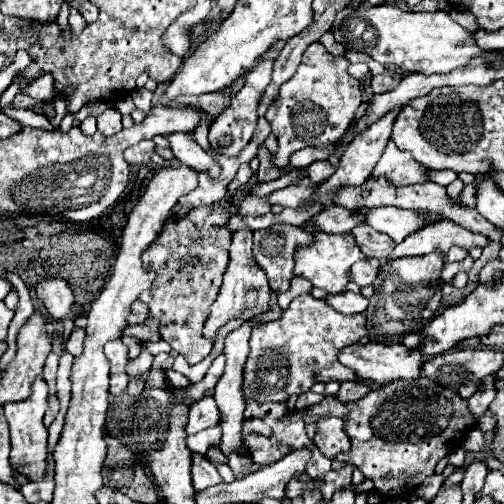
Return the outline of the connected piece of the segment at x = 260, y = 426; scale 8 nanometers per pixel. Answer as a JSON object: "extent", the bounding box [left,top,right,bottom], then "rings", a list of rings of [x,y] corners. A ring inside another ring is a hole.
{"extent":[243,420,271,434],"rings":[[[251,420],[251,422],[245,422],[243,424],[243,434],[249,434],[249,432],[259,432],[259,434],[271,434],[269,432],[269,426],[265,426],[263,420]]]}

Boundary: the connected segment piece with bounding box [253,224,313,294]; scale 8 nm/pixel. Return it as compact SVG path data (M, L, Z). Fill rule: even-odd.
M273 224L271 228L253 232L253 256L265 270L273 292L283 294L289 290L294 277L295 250L311 242L313 236L309 238L301 228L289 224Z

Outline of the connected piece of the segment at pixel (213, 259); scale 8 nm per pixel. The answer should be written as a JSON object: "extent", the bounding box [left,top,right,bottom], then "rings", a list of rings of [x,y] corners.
{"extent":[139,204,233,366],"rings":[[[221,204],[193,208],[185,218],[169,220],[161,236],[157,236],[157,240],[141,256],[145,268],[153,270],[157,276],[149,292],[143,292],[139,300],[145,302],[149,306],[149,314],[159,320],[161,338],[175,352],[185,356],[191,366],[201,362],[213,346],[213,340],[205,338],[201,328],[229,266],[229,246],[233,236],[227,228],[229,218],[231,212]]]}

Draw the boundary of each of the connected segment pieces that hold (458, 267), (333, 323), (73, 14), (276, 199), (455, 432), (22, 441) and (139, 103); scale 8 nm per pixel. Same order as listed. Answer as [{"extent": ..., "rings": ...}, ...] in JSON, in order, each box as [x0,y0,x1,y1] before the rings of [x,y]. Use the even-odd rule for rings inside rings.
[{"extent":[441,256,473,282],"rings":[[[467,256],[461,262],[445,262],[443,264],[443,270],[441,270],[441,280],[443,282],[451,282],[457,272],[469,272],[471,264],[473,264],[473,258],[471,256]]]},{"extent":[245,294,365,402],"rings":[[[311,294],[297,296],[279,320],[253,328],[249,340],[251,354],[245,364],[245,398],[251,396],[257,402],[287,402],[287,398],[307,392],[317,382],[357,380],[357,374],[337,360],[337,352],[355,344],[365,334],[363,314],[347,316]]]},{"extent":[68,5,87,35],"rings":[[[69,5],[69,7],[70,15],[68,18],[68,22],[70,24],[71,30],[73,34],[80,35],[87,25],[87,22],[76,9],[74,9],[71,5]]]},{"extent":[267,176,317,208],"rings":[[[307,176],[301,178],[299,182],[295,184],[289,184],[287,188],[281,188],[281,190],[275,190],[267,196],[267,202],[269,204],[281,204],[283,208],[297,208],[301,204],[301,200],[309,198],[313,192],[315,192],[317,184],[313,184]]]},{"extent":[293,378,473,498],"rings":[[[429,378],[397,380],[393,384],[379,386],[359,402],[349,404],[327,396],[321,404],[293,411],[293,416],[303,419],[306,425],[324,417],[345,418],[345,432],[351,438],[351,450],[339,454],[337,460],[357,466],[365,478],[373,480],[375,490],[385,498],[409,494],[427,476],[435,474],[437,462],[457,448],[473,420],[467,400],[459,398],[455,390],[443,388]],[[407,434],[413,434],[413,442]]]},{"extent":[3,376,49,482],"rings":[[[37,376],[37,380],[33,382],[29,400],[9,402],[3,408],[9,428],[11,428],[11,466],[33,482],[43,480],[45,466],[47,466],[47,460],[45,460],[47,458],[47,428],[43,426],[43,414],[47,410],[47,396],[49,396],[47,382],[43,380],[43,376]]]},{"extent":[130,88,153,114],"rings":[[[136,88],[131,92],[130,96],[133,98],[133,102],[137,109],[143,111],[145,114],[149,112],[152,107],[153,92],[146,88]]]}]

